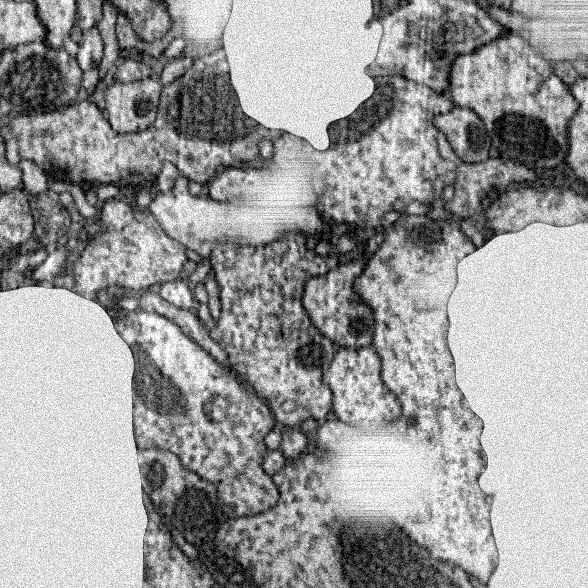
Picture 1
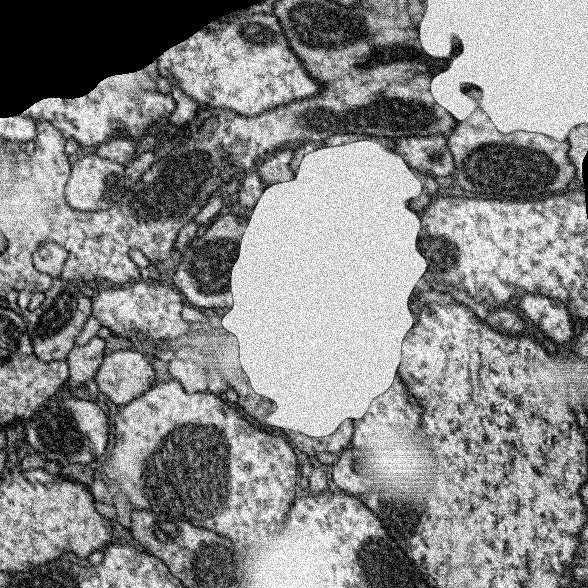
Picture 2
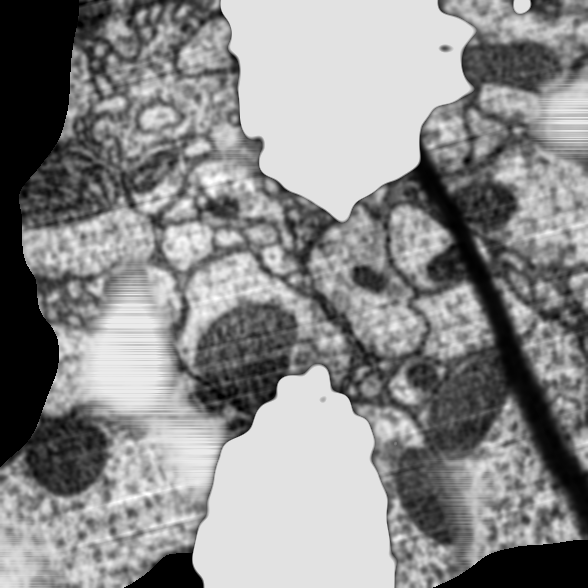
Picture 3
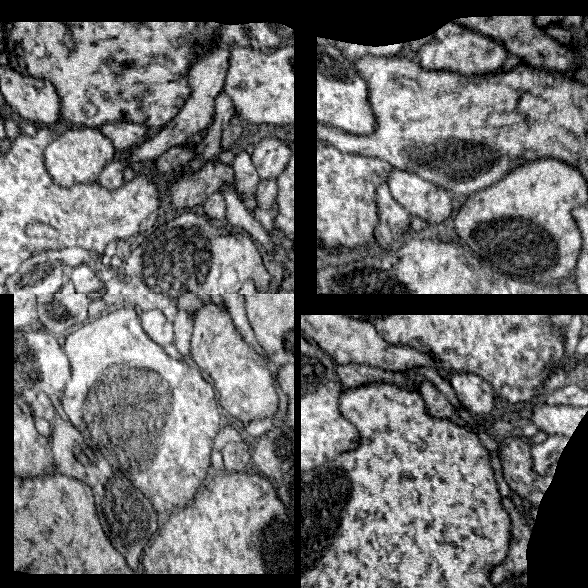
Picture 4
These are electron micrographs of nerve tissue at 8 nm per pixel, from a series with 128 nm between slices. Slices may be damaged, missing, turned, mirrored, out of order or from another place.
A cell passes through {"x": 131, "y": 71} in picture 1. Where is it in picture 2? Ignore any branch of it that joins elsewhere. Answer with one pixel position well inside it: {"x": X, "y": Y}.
{"x": 118, "y": 149}

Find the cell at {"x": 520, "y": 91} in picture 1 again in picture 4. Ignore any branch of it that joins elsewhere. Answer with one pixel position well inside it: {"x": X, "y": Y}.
{"x": 523, "y": 225}

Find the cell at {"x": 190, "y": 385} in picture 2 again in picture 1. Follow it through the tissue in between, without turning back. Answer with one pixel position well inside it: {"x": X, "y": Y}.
{"x": 177, "y": 293}

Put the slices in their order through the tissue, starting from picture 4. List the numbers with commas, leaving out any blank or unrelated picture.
4, 3, 2, 1

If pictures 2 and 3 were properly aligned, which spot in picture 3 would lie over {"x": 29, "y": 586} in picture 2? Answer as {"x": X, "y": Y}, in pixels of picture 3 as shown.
{"x": 59, "y": 438}

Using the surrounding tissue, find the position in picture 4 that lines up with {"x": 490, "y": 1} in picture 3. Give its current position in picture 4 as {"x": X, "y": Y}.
{"x": 401, "y": 96}

